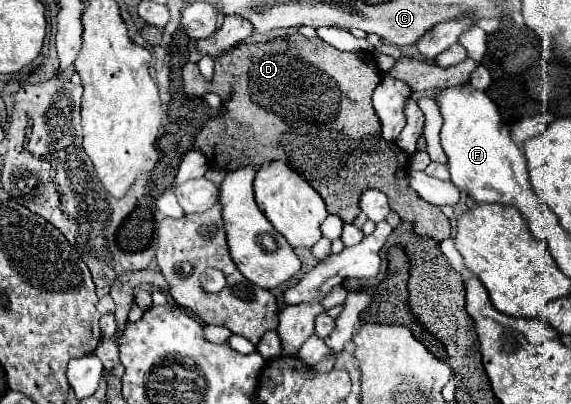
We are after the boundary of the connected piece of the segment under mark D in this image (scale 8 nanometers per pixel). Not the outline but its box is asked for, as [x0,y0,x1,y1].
[183,32,449,242]

